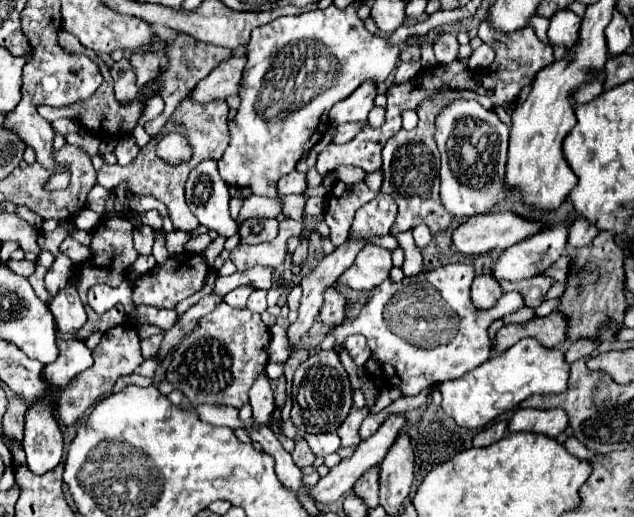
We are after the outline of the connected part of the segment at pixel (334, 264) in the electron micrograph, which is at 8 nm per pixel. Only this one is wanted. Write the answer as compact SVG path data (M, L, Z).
M349 239L347 243L337 247L331 255L325 255L325 259L313 271L309 271L307 275L301 277L299 285L303 289L303 297L301 297L301 307L299 307L299 319L287 331L289 345L297 343L297 339L309 331L315 317L319 315L319 307L323 305L323 291L327 287L335 285L339 275L347 267L351 267L351 263L355 261L355 257L363 245L365 245L365 241Z

